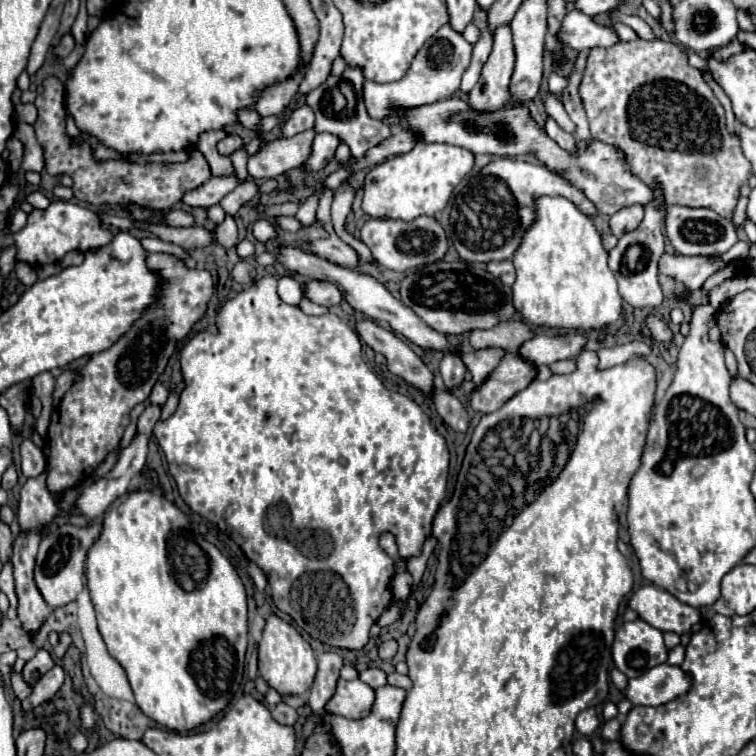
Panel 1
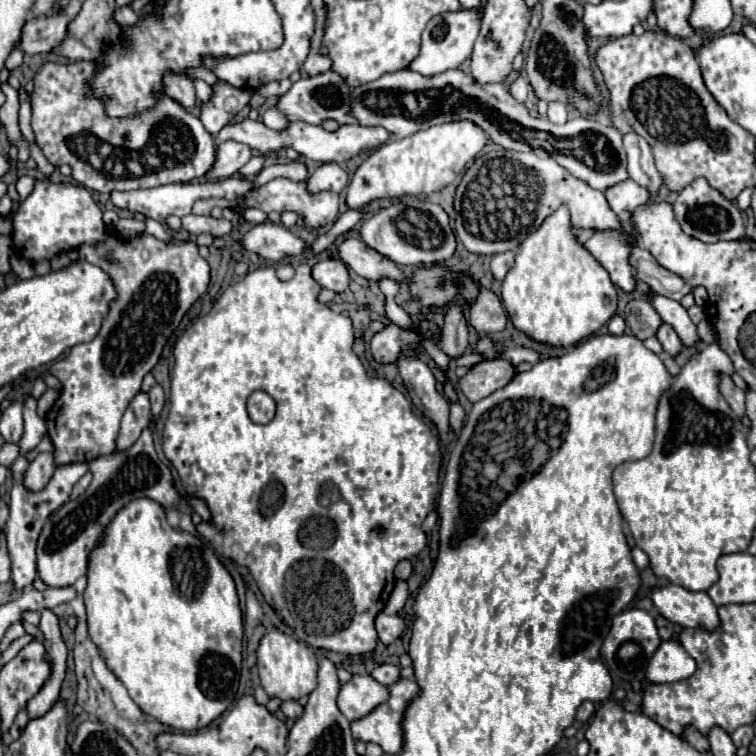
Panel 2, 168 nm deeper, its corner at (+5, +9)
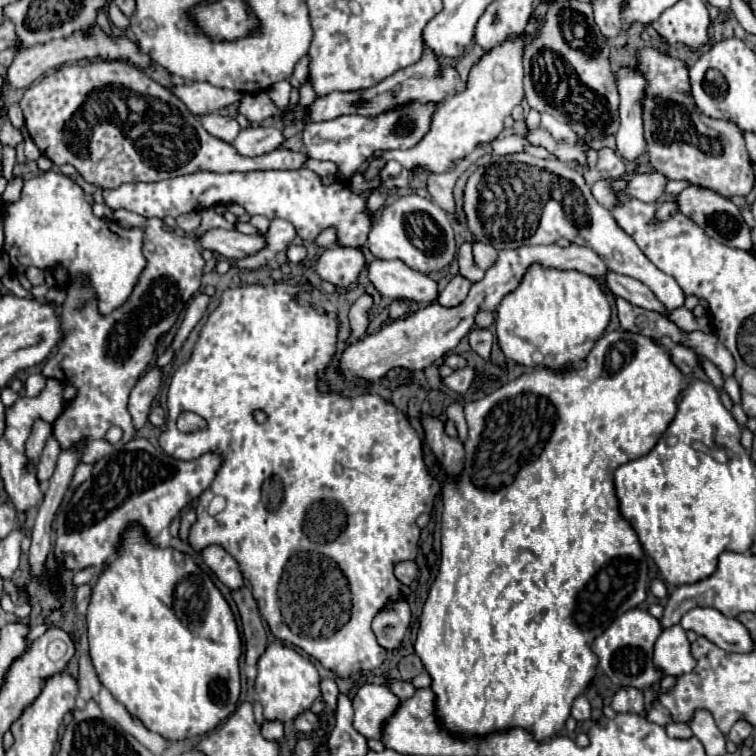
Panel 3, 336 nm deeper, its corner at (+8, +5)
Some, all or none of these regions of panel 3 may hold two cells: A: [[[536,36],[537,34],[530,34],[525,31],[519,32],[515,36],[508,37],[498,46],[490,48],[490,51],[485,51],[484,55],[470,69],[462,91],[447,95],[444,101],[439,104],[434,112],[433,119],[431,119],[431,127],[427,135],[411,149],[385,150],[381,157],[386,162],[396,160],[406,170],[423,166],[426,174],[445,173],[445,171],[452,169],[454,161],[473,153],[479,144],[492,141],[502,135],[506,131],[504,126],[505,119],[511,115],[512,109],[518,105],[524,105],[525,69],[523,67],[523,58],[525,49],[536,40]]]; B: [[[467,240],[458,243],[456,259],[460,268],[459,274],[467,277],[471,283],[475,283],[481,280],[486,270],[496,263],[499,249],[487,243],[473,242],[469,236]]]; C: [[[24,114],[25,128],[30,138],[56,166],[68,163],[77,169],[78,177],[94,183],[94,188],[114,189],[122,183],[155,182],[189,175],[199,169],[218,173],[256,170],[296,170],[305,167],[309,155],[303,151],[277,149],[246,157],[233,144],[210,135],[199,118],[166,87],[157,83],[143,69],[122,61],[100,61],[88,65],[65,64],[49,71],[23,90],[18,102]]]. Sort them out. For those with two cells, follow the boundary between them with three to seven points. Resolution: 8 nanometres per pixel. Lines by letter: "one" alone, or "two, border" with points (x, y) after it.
A: one
B: two, border (473, 242), (473, 262), (485, 271)
C: one

